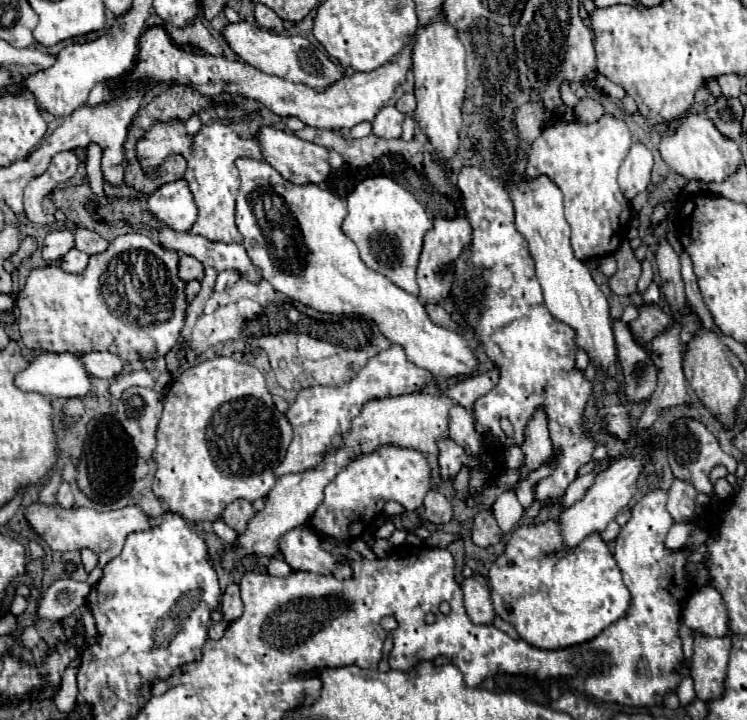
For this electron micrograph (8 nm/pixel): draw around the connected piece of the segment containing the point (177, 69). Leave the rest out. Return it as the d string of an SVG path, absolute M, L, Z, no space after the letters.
M162 26L148 28L144 36L140 38L140 50L138 50L138 64L134 72L126 78L128 86L136 86L138 82L146 80L150 86L154 82L172 82L172 84L186 84L198 90L206 96L216 96L220 92L232 92L242 94L246 98L254 98L262 102L266 108L276 112L282 118L296 116L306 126L324 128L324 130L340 130L346 132L348 128L356 126L364 120L374 120L378 110L388 102L396 90L406 78L406 72L412 68L412 46L404 48L404 54L392 62L392 66L380 66L380 70L372 72L356 72L352 76L342 76L334 84L326 86L324 90L314 90L306 84L294 84L290 80L284 80L280 76L266 74L258 68L252 68L242 62L226 60L224 56L210 56L210 54L192 54L178 46L174 46Z

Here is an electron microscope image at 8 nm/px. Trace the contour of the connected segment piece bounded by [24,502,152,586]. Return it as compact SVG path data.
M32 502L24 510L28 526L46 540L46 544L52 550L58 552L70 552L70 550L82 550L90 548L98 554L100 564L89 573L87 582L90 586L98 583L102 576L102 566L116 558L124 546L124 538L130 532L144 532L152 528L152 516L148 516L140 506L124 506L120 510L110 510L110 512L96 512L92 508L62 508L62 506L50 506L42 502Z

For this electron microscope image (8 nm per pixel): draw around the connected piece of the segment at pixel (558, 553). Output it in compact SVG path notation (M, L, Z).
M556 522L514 530L506 552L496 558L488 578L496 614L510 622L524 642L542 650L588 642L624 618L630 608L630 592L600 534L590 534L572 550L564 546Z

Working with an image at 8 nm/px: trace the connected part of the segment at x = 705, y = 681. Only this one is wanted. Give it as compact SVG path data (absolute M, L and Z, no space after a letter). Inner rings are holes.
M694 632L694 654L690 660L690 676L700 700L714 700L722 694L728 666L730 638L712 638Z

